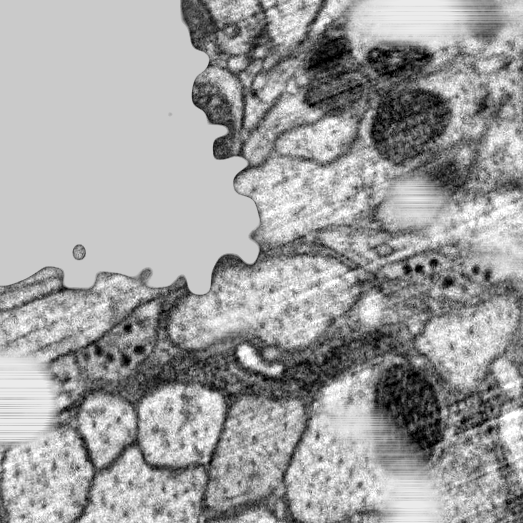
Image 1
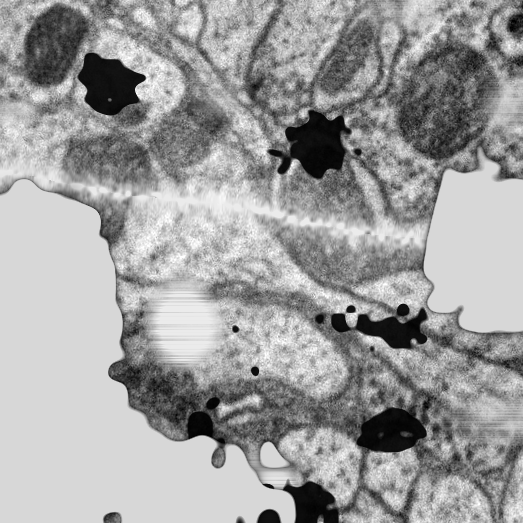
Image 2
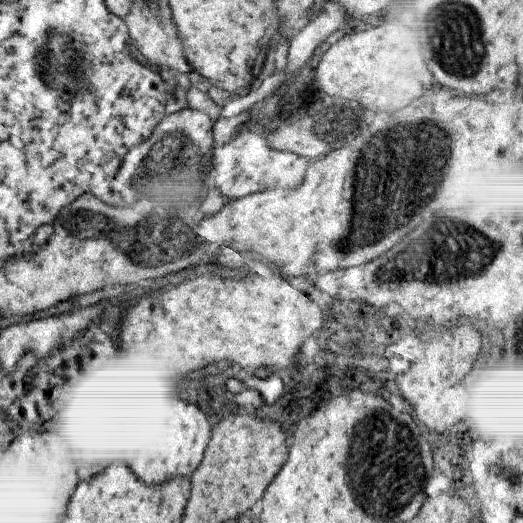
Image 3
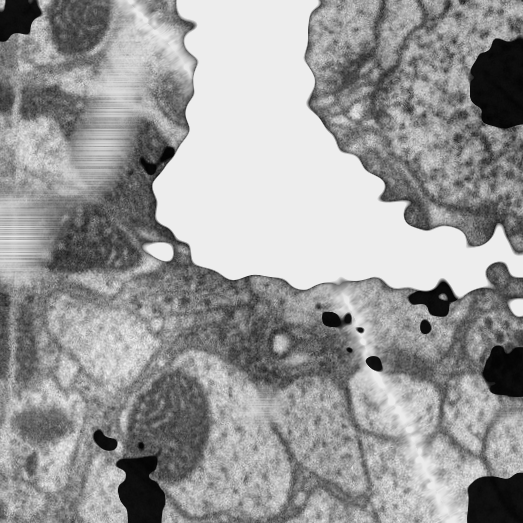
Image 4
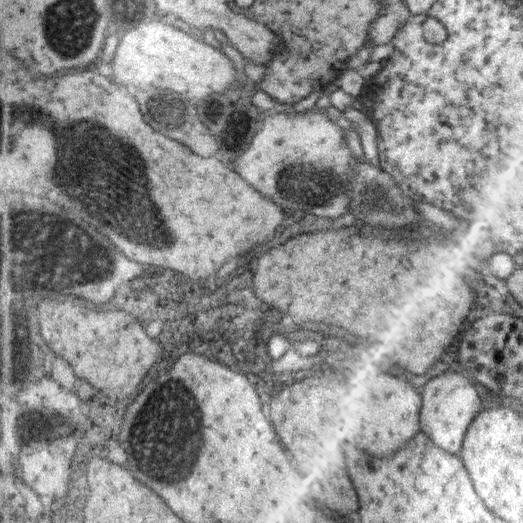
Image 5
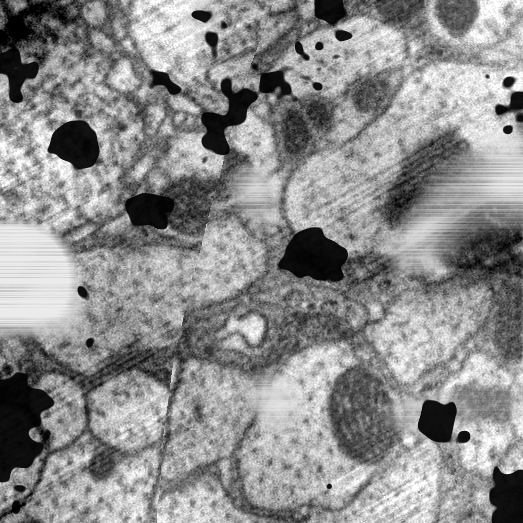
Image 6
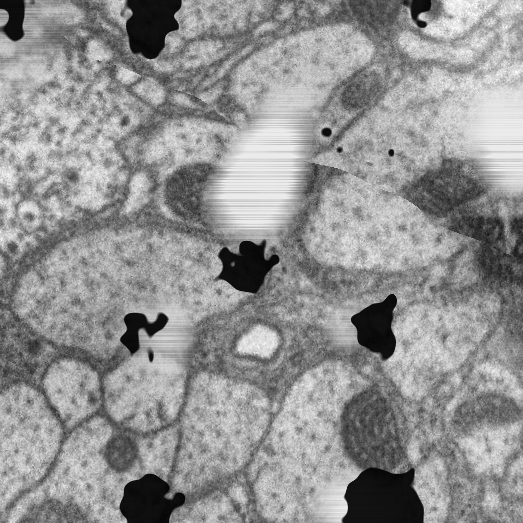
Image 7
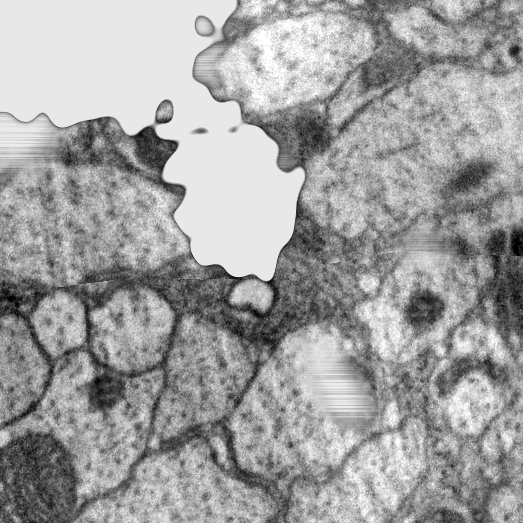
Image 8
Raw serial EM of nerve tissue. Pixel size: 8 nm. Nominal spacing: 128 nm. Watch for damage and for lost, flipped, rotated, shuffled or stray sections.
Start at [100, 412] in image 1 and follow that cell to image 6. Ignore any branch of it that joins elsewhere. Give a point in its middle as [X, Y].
[59, 405]

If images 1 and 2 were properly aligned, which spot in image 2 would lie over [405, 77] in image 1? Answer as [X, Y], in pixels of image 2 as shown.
[114, 131]

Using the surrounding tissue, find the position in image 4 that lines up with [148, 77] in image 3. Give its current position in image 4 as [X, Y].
[388, 80]

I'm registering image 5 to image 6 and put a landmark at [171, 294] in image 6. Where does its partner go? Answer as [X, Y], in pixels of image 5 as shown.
[353, 270]

